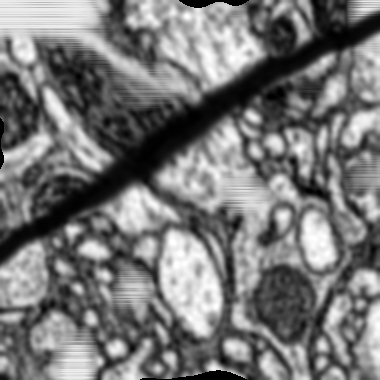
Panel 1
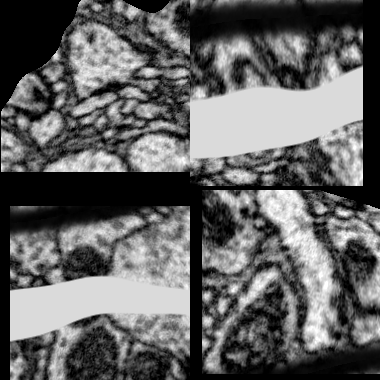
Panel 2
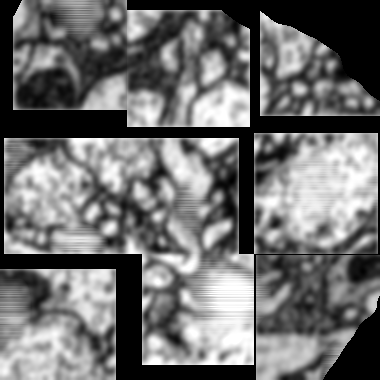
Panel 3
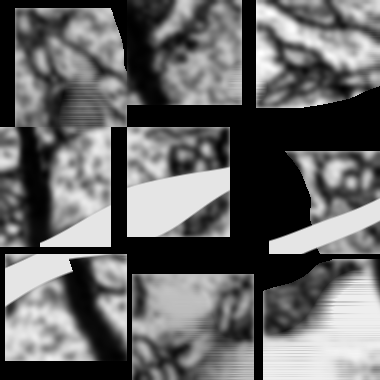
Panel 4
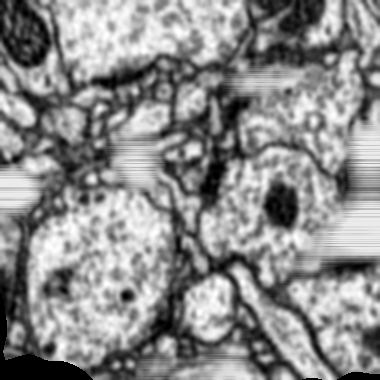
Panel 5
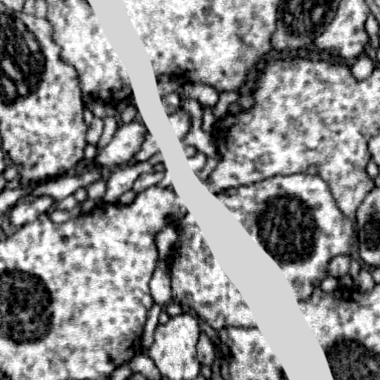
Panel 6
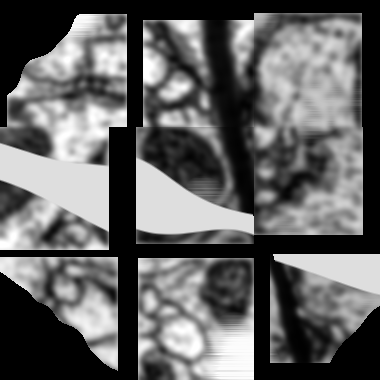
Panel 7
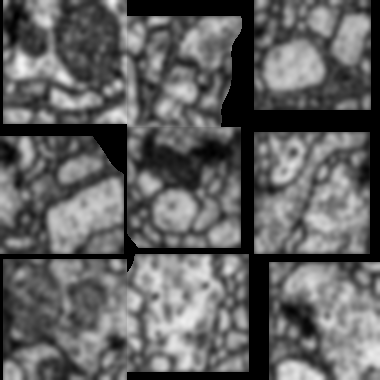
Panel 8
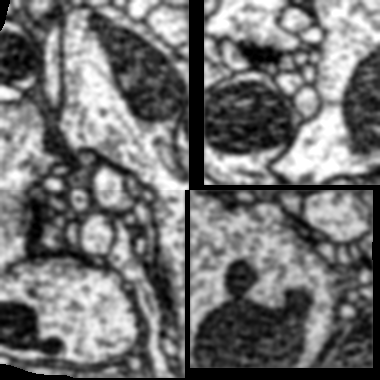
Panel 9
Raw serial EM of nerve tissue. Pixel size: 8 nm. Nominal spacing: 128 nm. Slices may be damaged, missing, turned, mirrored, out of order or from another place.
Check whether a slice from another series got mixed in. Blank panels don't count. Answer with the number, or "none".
8

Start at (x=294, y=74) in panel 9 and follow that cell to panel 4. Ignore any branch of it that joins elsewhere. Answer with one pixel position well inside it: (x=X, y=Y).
(x=185, y=157)

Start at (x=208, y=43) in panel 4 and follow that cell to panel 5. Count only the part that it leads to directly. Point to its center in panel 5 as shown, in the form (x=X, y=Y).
(x=304, y=106)

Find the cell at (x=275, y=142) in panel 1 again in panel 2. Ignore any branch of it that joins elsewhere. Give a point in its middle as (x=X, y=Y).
(x=347, y=56)

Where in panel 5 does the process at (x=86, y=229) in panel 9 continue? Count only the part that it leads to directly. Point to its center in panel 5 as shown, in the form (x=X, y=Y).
(x=149, y=117)

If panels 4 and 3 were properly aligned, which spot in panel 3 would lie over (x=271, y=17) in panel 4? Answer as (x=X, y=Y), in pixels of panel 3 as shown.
(x=184, y=110)

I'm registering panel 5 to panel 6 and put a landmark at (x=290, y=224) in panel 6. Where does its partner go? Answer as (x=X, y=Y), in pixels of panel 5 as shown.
(x=284, y=198)

